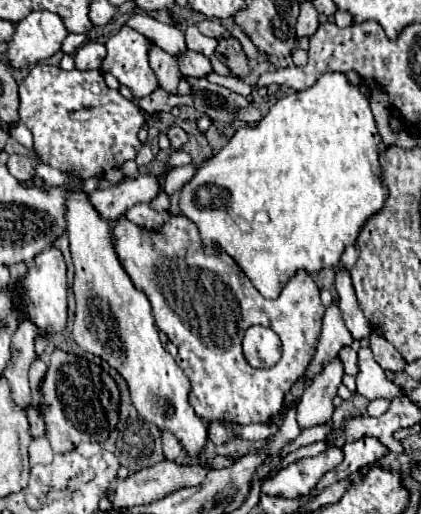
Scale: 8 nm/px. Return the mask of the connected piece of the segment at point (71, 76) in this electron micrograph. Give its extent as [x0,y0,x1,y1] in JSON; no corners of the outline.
[20,63,148,179]

